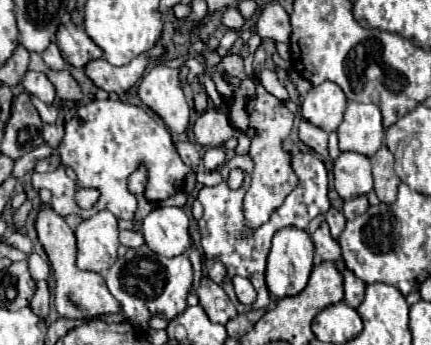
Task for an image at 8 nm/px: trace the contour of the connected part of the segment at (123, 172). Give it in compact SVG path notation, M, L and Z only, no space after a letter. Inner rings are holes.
M103 99L103 101L91 101L87 105L81 105L77 113L65 123L65 135L59 143L61 163L71 167L77 175L77 181L71 181L63 167L59 167L53 173L33 173L33 187L49 189L51 191L51 207L57 215L67 217L71 213L89 219L95 213L107 209L117 219L133 219L137 211L137 199L127 189L127 177L137 169L137 165L143 161L149 167L149 183L145 189L147 201L165 201L167 197L175 195L183 189L185 177L193 171L189 165L181 161L181 157L175 151L175 145L171 141L171 133L163 121L157 121L149 117L139 105ZM77 185L83 187L95 187L101 191L99 203L89 209L81 211L75 205L75 189Z

